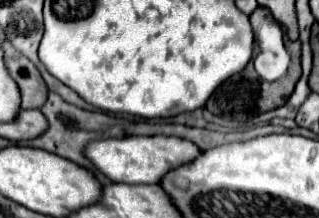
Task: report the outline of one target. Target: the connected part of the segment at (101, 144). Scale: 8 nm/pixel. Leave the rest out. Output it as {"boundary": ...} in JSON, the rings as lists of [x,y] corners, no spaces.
{"boundary":[[[128,136],[128,138],[108,138],[96,140],[86,146],[86,156],[94,166],[104,172],[112,182],[126,184],[160,184],[166,172],[192,162],[202,150],[184,138],[174,136]]]}

